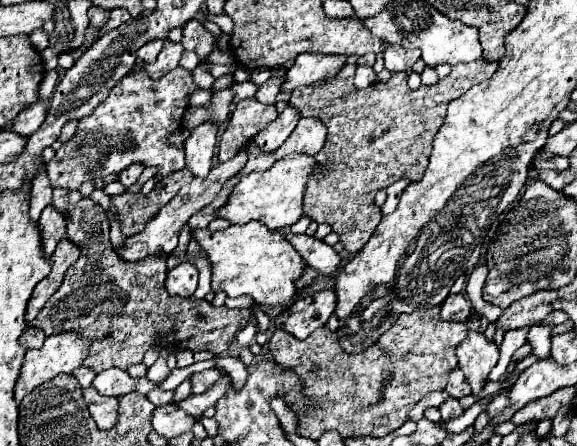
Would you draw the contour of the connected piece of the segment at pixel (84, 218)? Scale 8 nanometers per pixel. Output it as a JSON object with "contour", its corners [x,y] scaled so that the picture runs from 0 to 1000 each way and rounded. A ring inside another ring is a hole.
{"contour":[[[97,419],[90,464],[114,487],[118,536],[139,554],[139,576],[118,599],[104,648],[83,670],[76,693],[55,720],[55,733],[69,733],[80,751],[121,738],[146,747],[149,760],[159,760],[146,818],[159,823],[166,836],[187,823],[218,827],[243,814],[253,783],[288,774],[284,756],[298,738],[305,742],[305,778],[385,796],[409,747],[433,720],[433,693],[395,693],[392,684],[371,688],[357,670],[329,675],[298,666],[284,643],[288,581],[253,576],[239,590],[211,585],[205,567],[194,563],[184,478],[135,428]]]}

